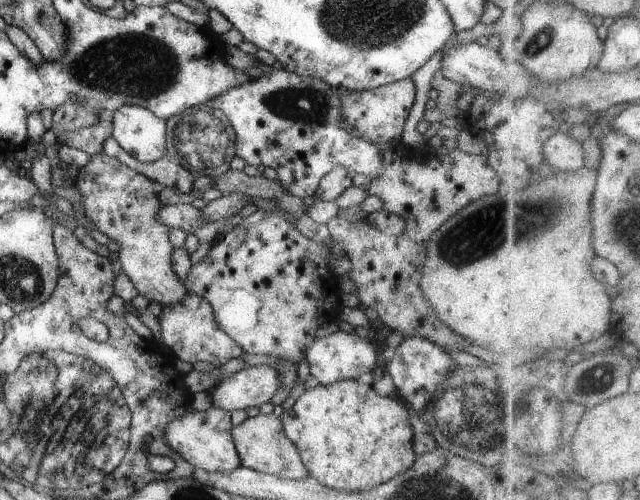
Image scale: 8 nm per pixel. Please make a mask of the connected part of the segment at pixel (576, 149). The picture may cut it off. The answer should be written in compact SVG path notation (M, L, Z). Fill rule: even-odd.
M557 133L544 148L548 169L578 171L585 167L585 148L576 135Z

